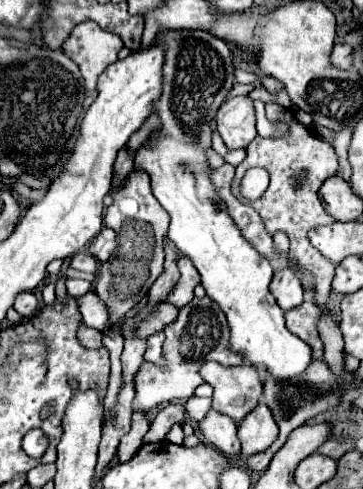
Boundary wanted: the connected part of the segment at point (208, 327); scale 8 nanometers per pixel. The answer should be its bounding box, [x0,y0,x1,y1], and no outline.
[134,295,244,411]

